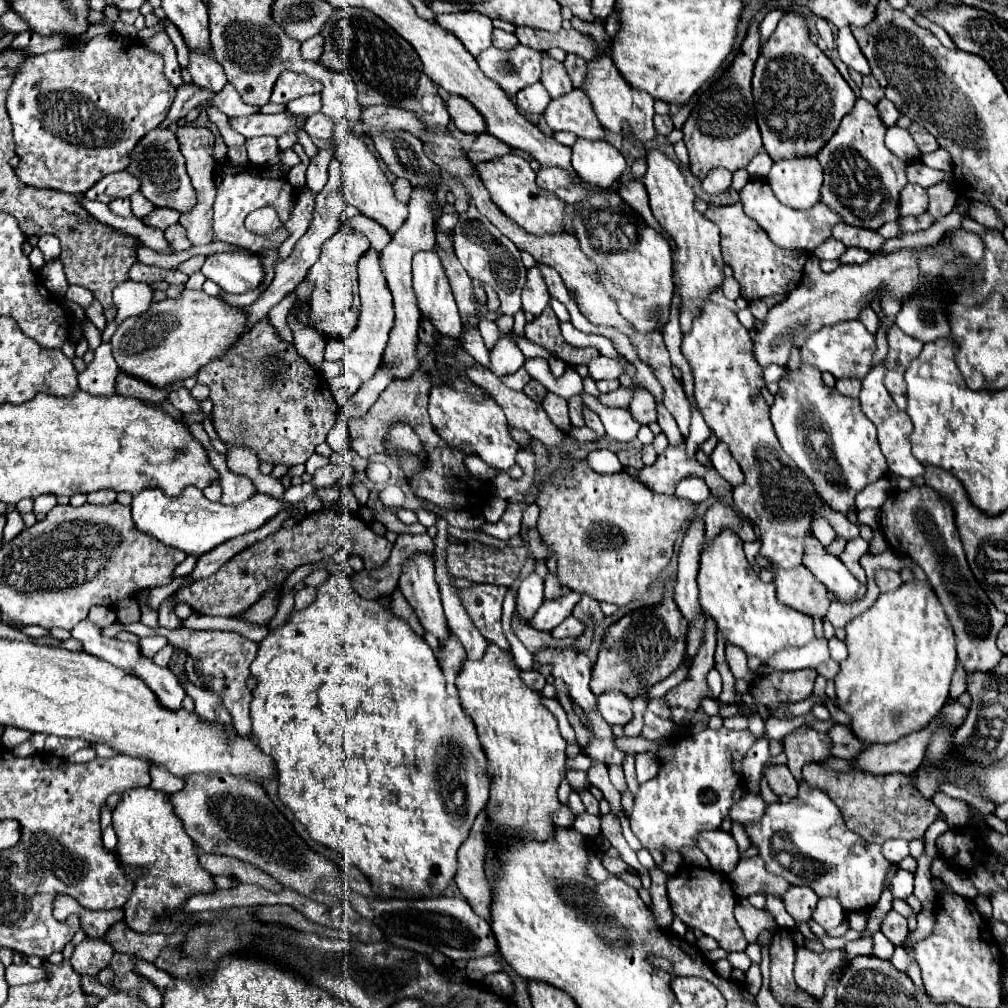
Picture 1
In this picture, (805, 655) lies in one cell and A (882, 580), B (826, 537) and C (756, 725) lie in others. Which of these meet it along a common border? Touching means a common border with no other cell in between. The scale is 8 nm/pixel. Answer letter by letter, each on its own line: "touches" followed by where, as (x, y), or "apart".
A: apart
B: apart
C: apart

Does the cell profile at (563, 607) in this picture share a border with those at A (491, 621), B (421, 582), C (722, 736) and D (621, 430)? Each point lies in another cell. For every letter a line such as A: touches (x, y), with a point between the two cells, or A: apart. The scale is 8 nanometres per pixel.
A: apart
B: apart
C: apart
D: apart

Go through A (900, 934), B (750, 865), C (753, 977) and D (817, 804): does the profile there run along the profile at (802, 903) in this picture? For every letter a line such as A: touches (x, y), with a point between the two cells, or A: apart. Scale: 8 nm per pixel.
A: apart
B: touches (786, 890)
C: apart
D: touches (808, 887)

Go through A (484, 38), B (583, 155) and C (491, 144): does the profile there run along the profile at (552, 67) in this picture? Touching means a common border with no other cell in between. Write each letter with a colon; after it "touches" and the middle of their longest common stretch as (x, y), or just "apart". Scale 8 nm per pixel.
A: apart
B: apart
C: apart

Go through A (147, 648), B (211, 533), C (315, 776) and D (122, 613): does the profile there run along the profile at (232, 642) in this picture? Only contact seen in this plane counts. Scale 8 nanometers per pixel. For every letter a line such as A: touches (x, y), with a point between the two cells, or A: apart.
A: touches (156, 635)
B: apart
C: touches (250, 711)
D: touches (128, 623)

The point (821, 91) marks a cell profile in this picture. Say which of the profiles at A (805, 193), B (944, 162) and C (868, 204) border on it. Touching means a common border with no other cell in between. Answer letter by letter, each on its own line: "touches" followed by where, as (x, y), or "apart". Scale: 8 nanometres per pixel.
A: touches (794, 156)
B: apart
C: touches (837, 127)

